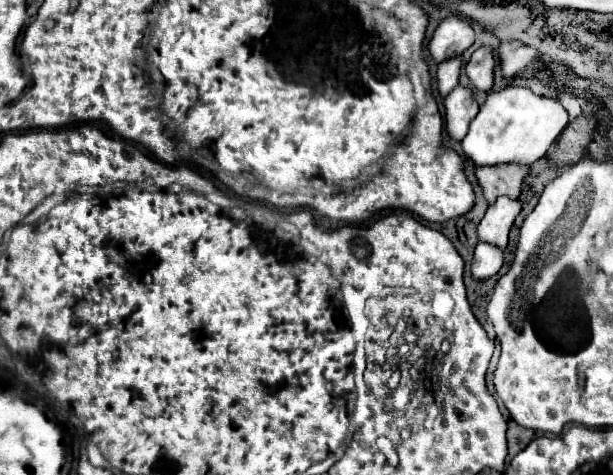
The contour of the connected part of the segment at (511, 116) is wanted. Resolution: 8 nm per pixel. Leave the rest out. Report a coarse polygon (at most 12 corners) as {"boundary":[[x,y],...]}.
{"boundary":[[528,88],[490,92],[460,142],[474,168],[530,166],[566,124]]}

